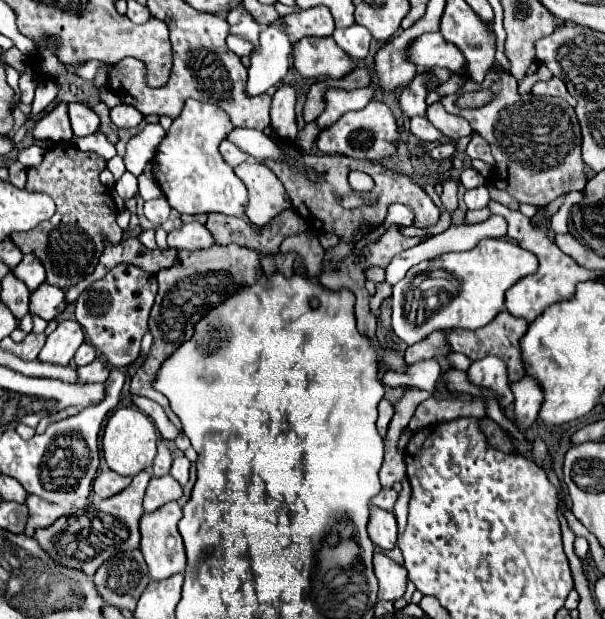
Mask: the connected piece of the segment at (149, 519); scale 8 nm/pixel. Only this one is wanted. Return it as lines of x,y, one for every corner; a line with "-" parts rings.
169,502
165,506
161,506
159,510
141,516
141,524
139,524
141,546
139,548
141,548
143,558
147,562
151,580
163,580
163,578
169,578
169,576
185,570
185,562
187,562
185,546
183,546
183,538
177,530
177,524
179,524
181,516
183,514
181,514
181,508
179,508
177,502

